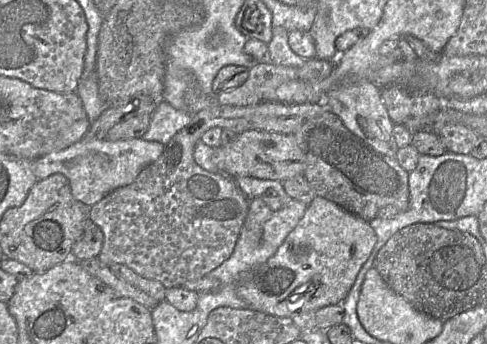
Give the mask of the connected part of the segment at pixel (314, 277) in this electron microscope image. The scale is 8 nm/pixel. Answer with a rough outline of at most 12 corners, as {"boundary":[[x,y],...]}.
{"boundary":[[316,195],[236,294],[293,318],[342,304],[376,242]]}

